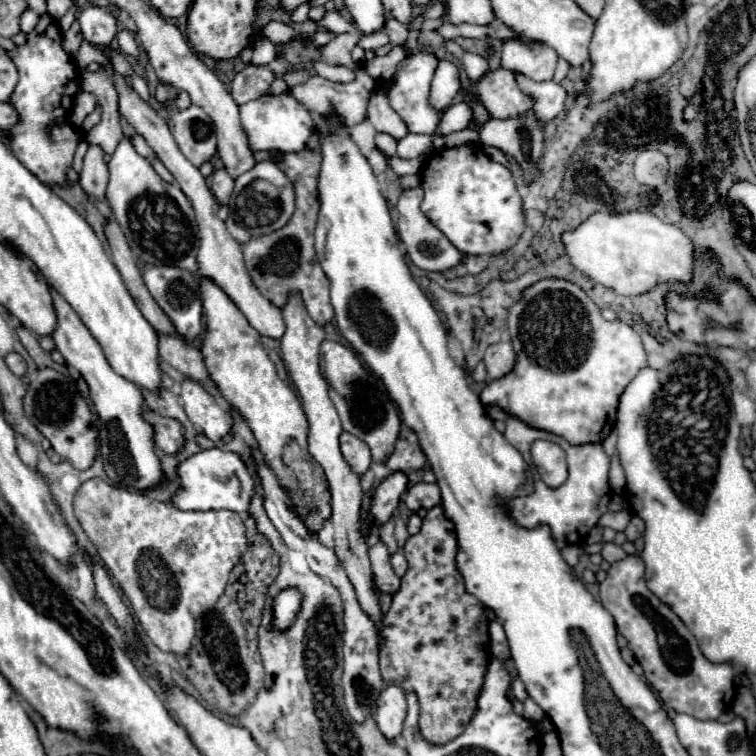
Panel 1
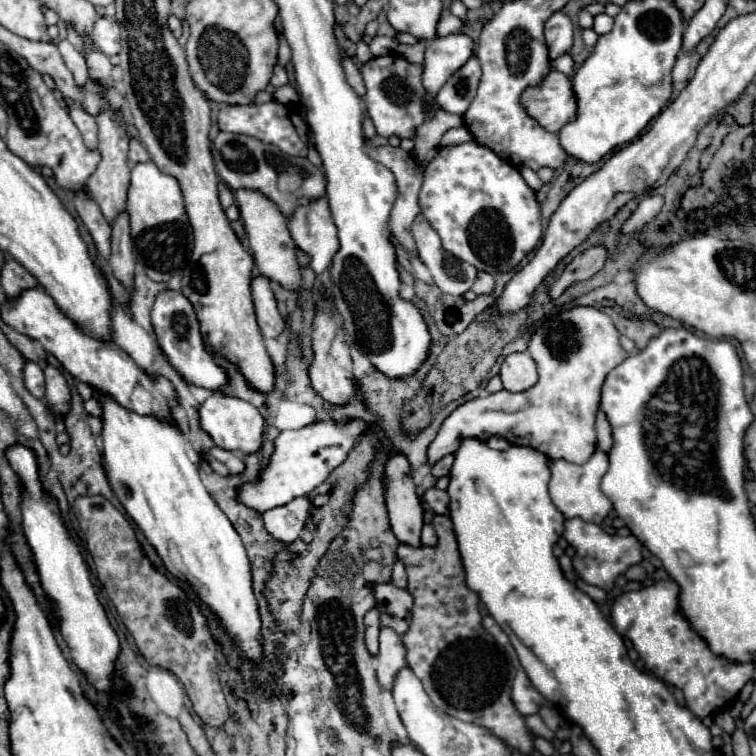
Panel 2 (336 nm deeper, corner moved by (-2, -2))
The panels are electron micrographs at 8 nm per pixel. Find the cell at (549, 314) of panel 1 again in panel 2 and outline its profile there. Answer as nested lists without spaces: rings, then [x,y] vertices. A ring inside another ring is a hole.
[[[574,306],[570,310],[552,314],[542,320],[542,324],[534,328],[530,342],[528,342],[528,352],[534,358],[538,366],[538,382],[524,390],[524,392],[494,392],[488,396],[480,396],[474,400],[468,400],[460,404],[440,426],[436,438],[428,446],[428,464],[434,466],[442,456],[454,454],[456,446],[460,444],[460,438],[480,438],[488,440],[490,436],[502,436],[514,446],[530,446],[534,450],[540,450],[548,458],[564,458],[568,462],[586,462],[592,452],[596,450],[596,412],[600,406],[600,390],[610,374],[618,364],[622,364],[630,354],[620,346],[618,342],[620,332],[612,324],[610,316],[600,312],[594,306]]]

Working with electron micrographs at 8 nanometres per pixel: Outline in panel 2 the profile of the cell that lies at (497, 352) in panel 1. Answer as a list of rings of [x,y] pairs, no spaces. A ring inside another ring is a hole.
[[[516,352],[504,358],[500,366],[500,378],[506,390],[522,392],[536,384],[536,364],[528,352]]]

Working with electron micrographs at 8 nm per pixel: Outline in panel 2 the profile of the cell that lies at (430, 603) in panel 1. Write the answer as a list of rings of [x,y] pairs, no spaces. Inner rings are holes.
[[[436,514],[432,526],[438,534],[436,546],[418,546],[418,548],[408,544],[398,546],[398,558],[404,562],[408,574],[408,592],[414,596],[412,622],[408,632],[402,636],[402,642],[406,646],[408,666],[422,680],[426,694],[430,696],[434,706],[438,706],[442,712],[458,720],[484,726],[492,730],[498,738],[502,738],[508,746],[520,750],[522,754],[530,754],[532,752],[530,730],[524,724],[524,716],[516,710],[516,706],[510,700],[514,670],[510,668],[496,640],[482,626],[482,616],[478,612],[478,594],[474,590],[468,590],[464,582],[464,568],[456,546],[456,536],[452,534],[452,522],[448,516]]]

